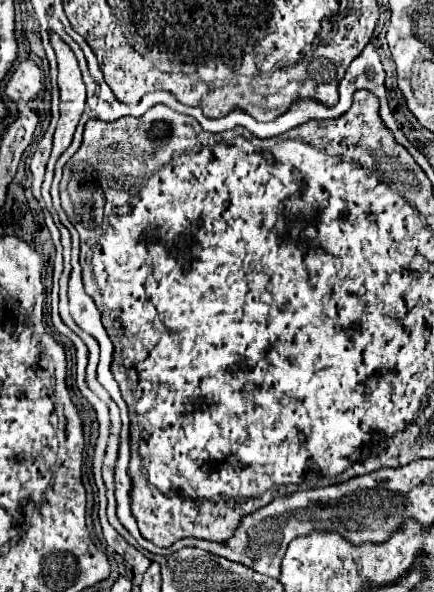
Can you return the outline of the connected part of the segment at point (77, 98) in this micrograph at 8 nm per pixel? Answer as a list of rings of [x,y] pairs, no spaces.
[[[49,32],[49,40],[59,62],[57,84],[61,90],[61,118],[53,136],[53,152],[51,152],[51,160],[57,160],[69,148],[77,122],[83,114],[85,84],[81,80],[79,62],[73,50],[67,46],[67,42],[63,42],[55,32]]]

